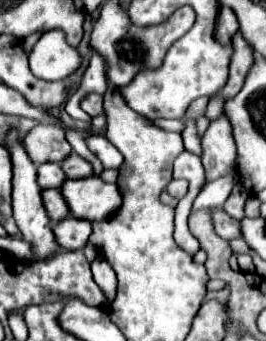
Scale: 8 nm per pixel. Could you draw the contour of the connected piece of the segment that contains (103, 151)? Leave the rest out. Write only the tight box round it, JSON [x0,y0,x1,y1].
[88,136,122,168]

